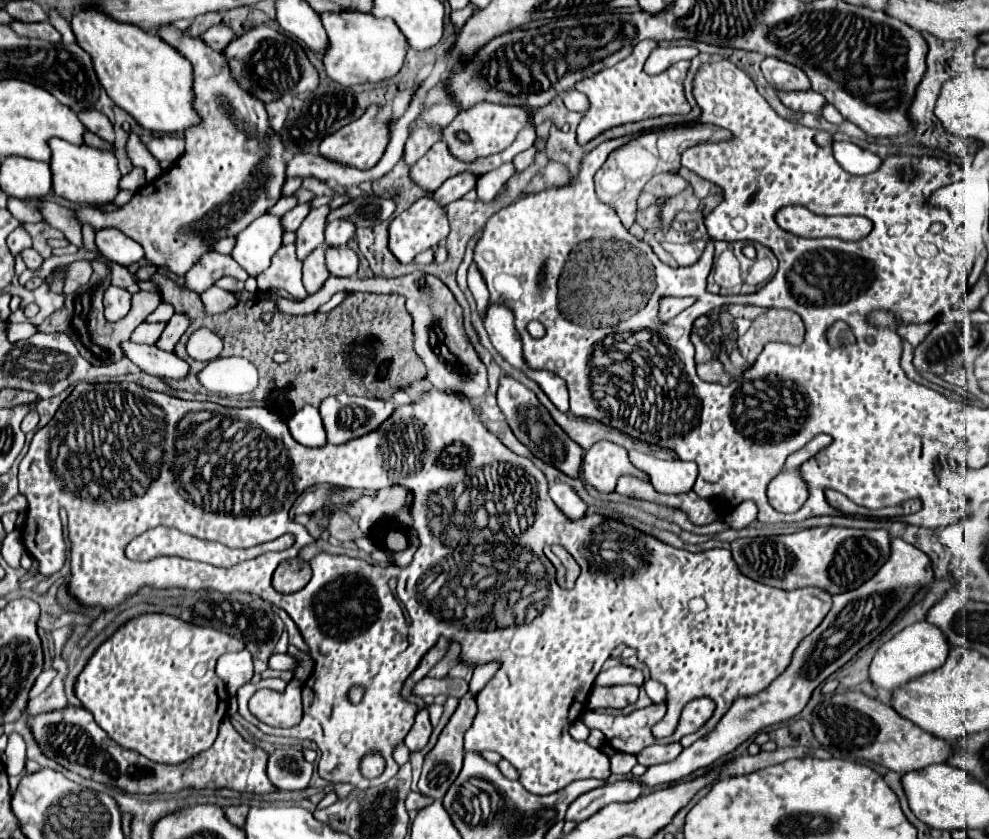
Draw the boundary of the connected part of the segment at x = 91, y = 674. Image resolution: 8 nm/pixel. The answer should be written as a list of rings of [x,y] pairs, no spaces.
[[[140,614],[98,646],[78,674],[74,694],[82,706],[92,712],[98,726],[122,748],[136,750],[154,762],[180,764],[214,744],[228,702],[222,698],[226,690],[218,690],[220,678],[216,676],[214,666],[223,654],[245,647],[244,640],[236,640],[236,636],[211,626],[192,626],[180,618],[168,618],[168,614]]]

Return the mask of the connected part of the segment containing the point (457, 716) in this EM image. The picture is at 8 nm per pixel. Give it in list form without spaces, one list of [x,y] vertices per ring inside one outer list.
[[[468,691],[458,702],[458,708],[456,712],[450,718],[448,724],[444,726],[436,746],[426,754],[426,760],[424,760],[424,768],[422,768],[422,776],[418,780],[418,788],[424,796],[428,798],[444,798],[444,794],[448,792],[450,784],[458,778],[460,774],[460,768],[462,768],[462,758],[464,758],[464,746],[462,746],[462,740],[464,740],[464,734],[474,718],[476,718],[476,712],[478,712],[478,706],[476,706],[476,696],[472,692]]]

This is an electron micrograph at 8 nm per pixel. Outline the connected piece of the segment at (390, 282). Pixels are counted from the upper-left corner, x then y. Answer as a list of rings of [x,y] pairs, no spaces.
[[[420,270],[398,276],[398,278],[376,278],[376,276],[372,276],[372,278],[358,278],[358,276],[336,278],[336,276],[330,276],[316,294],[308,296],[302,302],[302,306],[296,306],[294,310],[288,310],[288,306],[284,306],[282,298],[276,298],[276,296],[262,296],[262,298],[276,302],[280,312],[308,314],[308,312],[316,312],[316,308],[322,306],[324,302],[328,302],[336,292],[374,292],[374,294],[398,292],[398,294],[402,294],[406,298],[406,310],[410,312],[410,316],[414,320],[414,352],[426,364],[426,380],[438,390],[462,390],[462,394],[470,400],[484,396],[484,392],[488,390],[486,366],[480,360],[480,356],[476,354],[474,346],[470,344],[470,340],[464,332],[464,318],[462,318],[460,304],[456,302],[450,288],[436,276],[428,276],[426,272],[420,272]]]

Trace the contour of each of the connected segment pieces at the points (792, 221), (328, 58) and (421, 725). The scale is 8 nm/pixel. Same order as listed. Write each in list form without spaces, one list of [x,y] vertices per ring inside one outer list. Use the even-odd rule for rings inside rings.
[[[804,206],[780,208],[776,214],[776,222],[786,232],[806,238],[836,236],[856,242],[872,230],[872,222],[864,216],[818,216]]]
[[[352,10],[324,12],[320,14],[320,18],[328,34],[324,66],[326,74],[334,82],[342,82],[344,86],[354,86],[360,82],[380,82],[392,78],[402,68],[408,42],[392,20],[378,20],[372,18],[372,14]]]
[[[422,710],[422,712],[416,714],[416,722],[414,722],[414,726],[412,726],[410,732],[408,732],[404,744],[406,744],[412,752],[414,752],[414,750],[422,750],[422,748],[426,746],[428,738],[430,738],[430,734],[432,734],[432,724],[430,724],[428,712]]]

